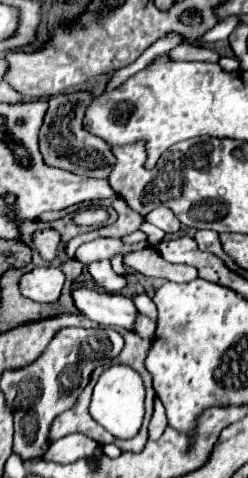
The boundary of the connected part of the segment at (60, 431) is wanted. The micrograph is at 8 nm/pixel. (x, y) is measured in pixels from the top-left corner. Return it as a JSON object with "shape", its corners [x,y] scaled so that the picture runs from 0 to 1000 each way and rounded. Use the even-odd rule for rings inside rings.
{"shape":[[[403,764],[371,778],[363,797],[319,826],[302,851],[286,851],[286,860],[262,860],[262,877],[222,877],[206,893],[206,923],[230,923],[238,914],[262,914],[278,906],[335,906],[383,918],[399,931],[472,927],[472,918],[359,868],[375,812],[435,764]]]}

